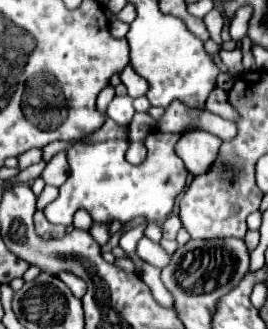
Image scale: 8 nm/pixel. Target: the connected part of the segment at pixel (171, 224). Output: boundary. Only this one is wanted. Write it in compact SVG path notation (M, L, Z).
M176 215L168 217L168 219L162 223L162 235L164 235L164 239L176 239L176 233L178 233L180 227L182 227L182 225L180 225L180 219L178 219Z

